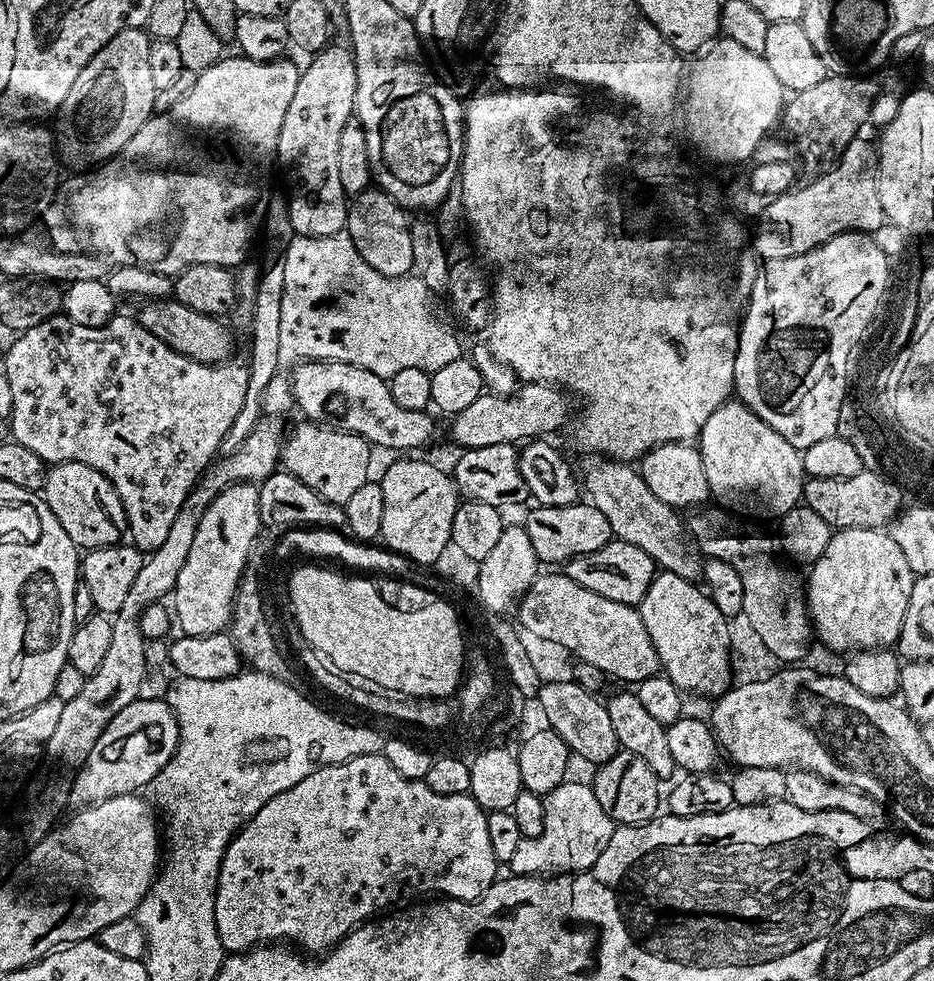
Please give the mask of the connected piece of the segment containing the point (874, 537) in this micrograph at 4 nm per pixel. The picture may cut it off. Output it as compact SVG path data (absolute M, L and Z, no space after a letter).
M841 528L833 531L821 556L811 565L808 580L806 576L806 595L808 598L808 619L812 625L815 639L829 651L837 654L851 654L860 651L861 648L888 648L895 645L900 639L902 622L906 618L906 606L910 606L910 590L914 573L910 570L910 562L902 555L902 550L898 550L898 542L887 531L878 528Z

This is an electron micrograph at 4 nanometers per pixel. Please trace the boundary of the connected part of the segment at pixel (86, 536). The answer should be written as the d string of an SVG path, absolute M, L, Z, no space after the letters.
M82 462L51 465L44 477L42 499L50 506L54 518L62 522L62 530L70 534L77 549L109 548L125 539L128 519L122 498L118 498L114 486L101 472Z

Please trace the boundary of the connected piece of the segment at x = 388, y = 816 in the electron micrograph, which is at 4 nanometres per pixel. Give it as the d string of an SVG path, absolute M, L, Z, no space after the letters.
M382 754L374 756L355 756L341 764L328 764L324 768L320 768L317 772L312 772L306 778L302 778L302 782L298 782L298 786L294 786L290 790L286 790L282 794L278 794L274 798L270 798L270 802L266 802L266 806L262 806L262 810L258 810L258 814L254 814L254 818L250 818L244 823L244 827L236 833L228 844L228 849L225 850L222 857L222 866L218 874L218 886L216 887L216 897L214 898L214 922L218 930L218 938L222 942L225 953L246 952L257 946L267 945L269 942L292 942L288 940L297 940L301 944L299 947L308 954L323 954L332 947L333 944L340 943L352 929L358 925L371 921L377 914L383 913L391 904L396 904L399 900L404 900L407 896L420 896L423 892L436 892L437 897L447 898L449 900L476 900L479 896L484 895L484 892L495 884L498 879L498 865L494 858L494 850L490 847L490 837L486 831L486 818L488 813L484 811L482 806L478 806L478 802L471 794L463 796L462 794L434 794L434 790L430 790L430 786L426 786L423 780L411 780L410 778L402 778L402 774L398 774L398 770L394 770L394 766L390 766L390 762Z

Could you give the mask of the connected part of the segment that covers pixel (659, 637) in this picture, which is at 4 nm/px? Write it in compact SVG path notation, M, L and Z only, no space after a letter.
M657 571L652 580L650 590L646 590L646 598L638 606L642 626L646 626L646 634L650 634L650 642L654 642L654 650L660 659L663 675L674 682L685 693L701 692L704 696L719 698L728 691L733 683L730 635L727 629L729 617L714 606L707 591L686 578L678 578L673 572Z

